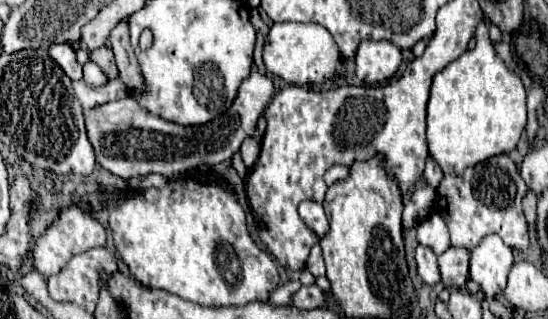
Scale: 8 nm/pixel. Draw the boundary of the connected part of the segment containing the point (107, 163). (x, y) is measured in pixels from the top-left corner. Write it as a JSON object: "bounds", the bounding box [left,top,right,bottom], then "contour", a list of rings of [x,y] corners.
{"bounds":[85,66,275,180],"contour":[[[253,66],[251,74],[243,80],[239,94],[233,106],[227,110],[227,114],[203,126],[191,128],[151,116],[133,100],[133,96],[91,108],[85,114],[85,126],[87,136],[95,148],[97,162],[105,170],[125,180],[145,176],[151,172],[163,174],[167,178],[181,178],[187,170],[195,166],[219,164],[223,160],[229,160],[241,148],[241,142],[249,134],[261,140],[263,136],[257,130],[257,120],[265,110],[265,106],[271,102],[273,94],[275,94],[273,80]]]}

